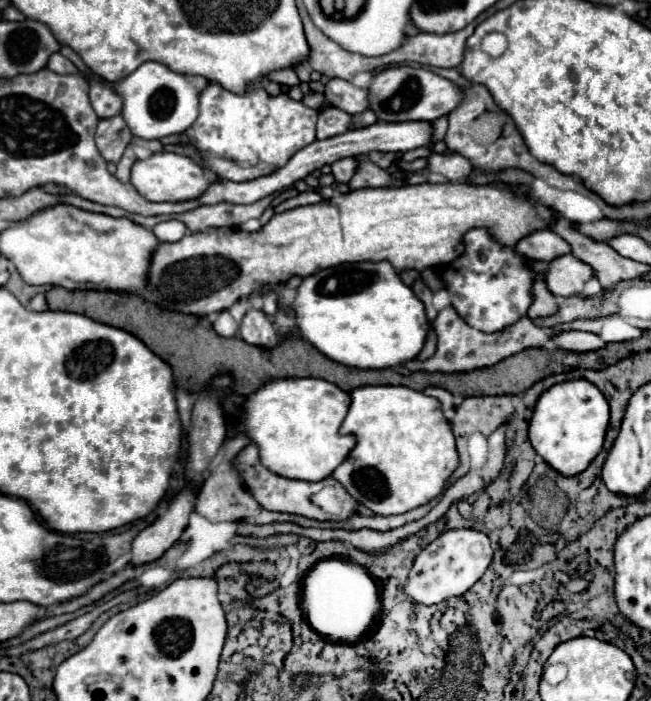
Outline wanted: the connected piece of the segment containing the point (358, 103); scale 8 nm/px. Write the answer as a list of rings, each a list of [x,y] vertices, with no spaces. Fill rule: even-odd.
[[[333,78],[329,84],[325,84],[327,102],[335,108],[341,108],[349,114],[361,114],[369,108],[369,90],[355,88],[351,82]]]

